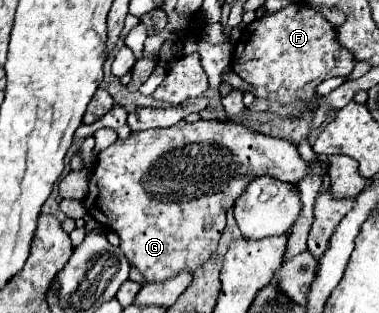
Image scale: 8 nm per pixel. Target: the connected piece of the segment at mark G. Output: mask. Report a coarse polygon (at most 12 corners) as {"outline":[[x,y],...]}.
{"outline":[[183,119],[103,149],[83,205],[147,283],[211,259],[285,139]]}

